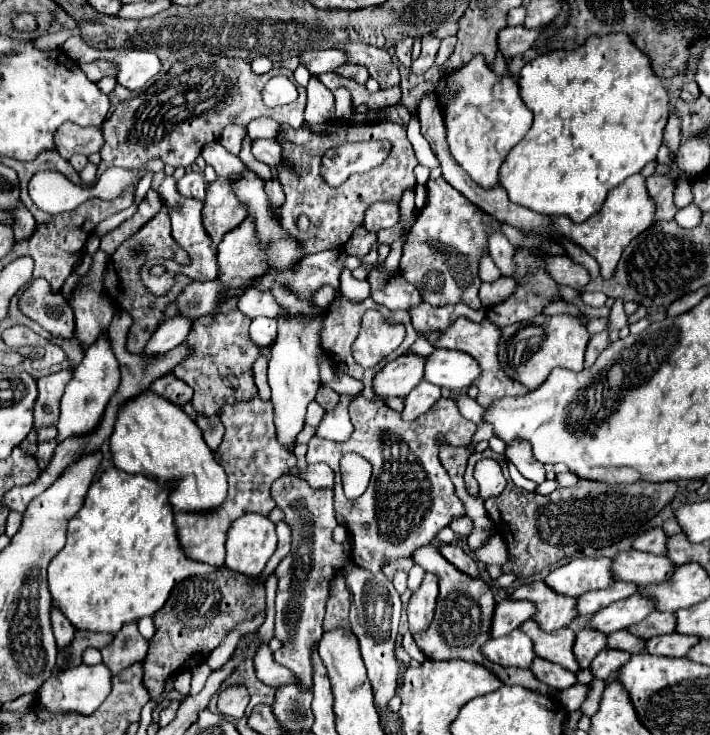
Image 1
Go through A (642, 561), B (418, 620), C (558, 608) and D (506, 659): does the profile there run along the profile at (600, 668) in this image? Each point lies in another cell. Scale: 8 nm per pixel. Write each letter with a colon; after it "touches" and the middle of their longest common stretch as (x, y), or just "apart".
A: apart
B: apart
C: apart
D: apart

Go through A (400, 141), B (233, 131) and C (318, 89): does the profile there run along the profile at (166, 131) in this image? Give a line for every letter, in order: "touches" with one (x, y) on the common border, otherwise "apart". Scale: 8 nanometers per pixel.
A: touches (291, 126)
B: touches (227, 125)
C: touches (305, 104)

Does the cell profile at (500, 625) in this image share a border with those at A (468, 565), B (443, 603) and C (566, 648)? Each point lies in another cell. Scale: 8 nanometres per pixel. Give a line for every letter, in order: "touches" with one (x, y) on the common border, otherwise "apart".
A: apart
B: touches (492, 621)
C: touches (526, 620)

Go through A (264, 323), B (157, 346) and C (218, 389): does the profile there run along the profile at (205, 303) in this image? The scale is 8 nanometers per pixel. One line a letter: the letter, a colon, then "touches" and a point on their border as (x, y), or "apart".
A: apart
B: touches (187, 317)
C: touches (203, 317)

